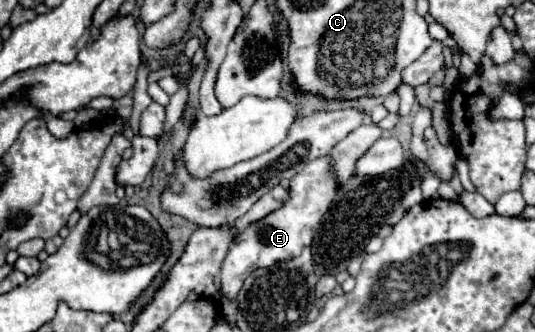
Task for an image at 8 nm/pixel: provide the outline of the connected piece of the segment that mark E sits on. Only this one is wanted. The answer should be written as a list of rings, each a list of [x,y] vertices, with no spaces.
[[[324,155],[314,161],[310,161],[300,173],[296,173],[290,179],[288,195],[290,199],[264,219],[248,225],[240,235],[234,237],[234,243],[230,245],[224,261],[222,261],[222,295],[228,299],[236,299],[236,293],[240,291],[242,281],[260,267],[272,267],[276,263],[290,261],[292,257],[298,257],[304,247],[312,245],[312,239],[322,223],[322,217],[328,213],[332,199],[338,193],[338,181],[334,177],[332,169],[332,157]]]

